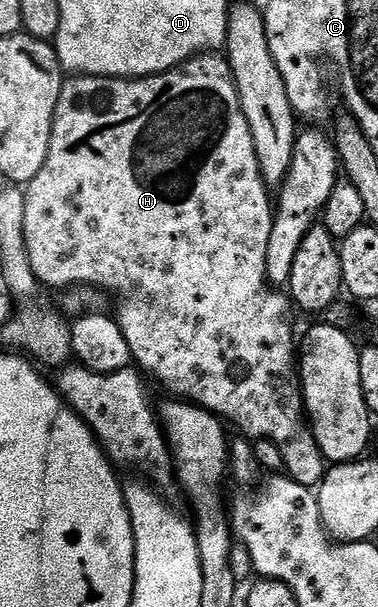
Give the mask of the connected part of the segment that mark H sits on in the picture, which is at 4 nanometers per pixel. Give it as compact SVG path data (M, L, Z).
M218 52L200 53L198 57L190 57L177 67L155 73L152 77L128 79L71 75L59 86L45 163L35 178L25 185L23 239L31 270L40 286L90 287L108 294L116 293L120 297L117 322L134 364L148 378L151 376L153 380L160 381L176 398L186 399L200 409L218 415L224 422L232 421L239 428L237 430L248 438L271 441L281 451L286 476L298 485L315 487L323 480L325 460L312 437L312 430L305 424L304 400L297 376L297 341L291 338L291 325L286 321L289 301L267 280L267 244L273 220L273 203L267 199L267 192L253 151L253 135L239 102L235 81L231 78L231 66Z

